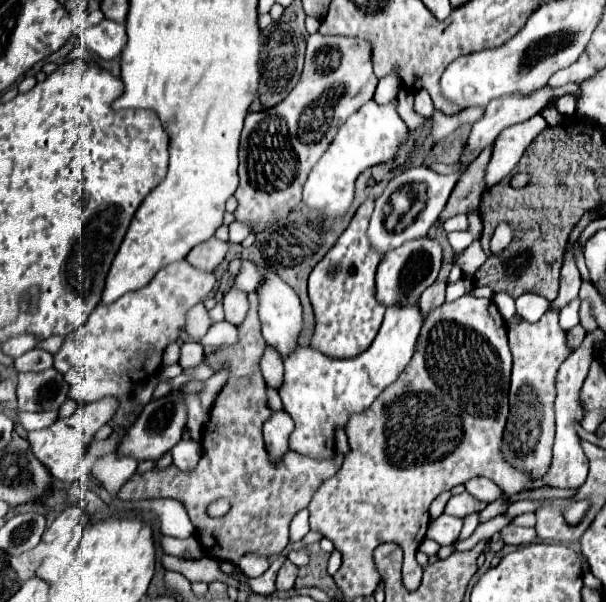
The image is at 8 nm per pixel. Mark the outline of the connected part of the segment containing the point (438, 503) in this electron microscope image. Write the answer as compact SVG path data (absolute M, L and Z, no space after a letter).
M443 492L439 498L435 498L433 500L433 504L431 504L431 518L435 520L435 518L439 518L441 514L443 514L443 510L445 510L445 502L451 498L451 492Z

